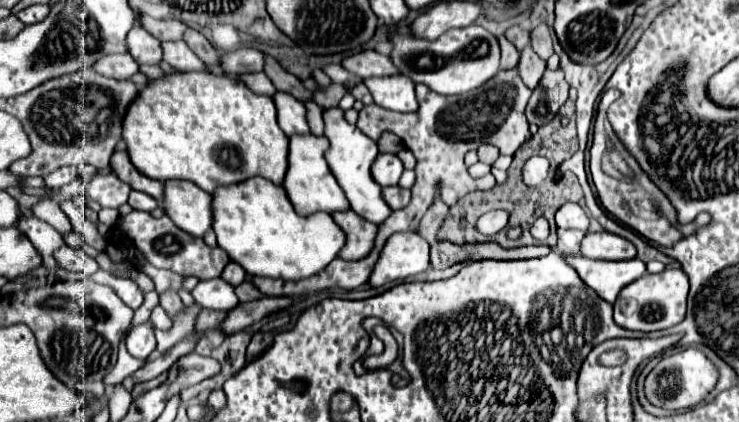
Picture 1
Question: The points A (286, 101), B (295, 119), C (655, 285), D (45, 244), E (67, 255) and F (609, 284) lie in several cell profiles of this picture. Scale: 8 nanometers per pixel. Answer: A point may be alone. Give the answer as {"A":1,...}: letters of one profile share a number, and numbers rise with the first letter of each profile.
{"A":1,"B":1,"C":2,"D":3,"E":4,"F":5}

